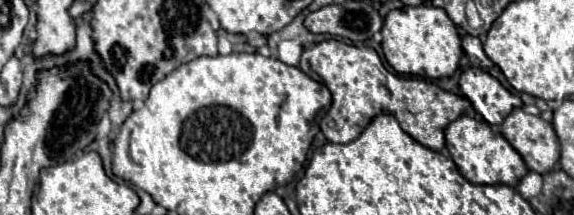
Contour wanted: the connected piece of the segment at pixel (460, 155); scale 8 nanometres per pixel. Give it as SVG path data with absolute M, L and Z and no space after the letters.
M460 116L446 128L446 148L456 162L458 170L472 184L506 184L516 186L518 180L528 172L520 154L506 142L506 138L496 132L484 120L474 120L470 116Z

